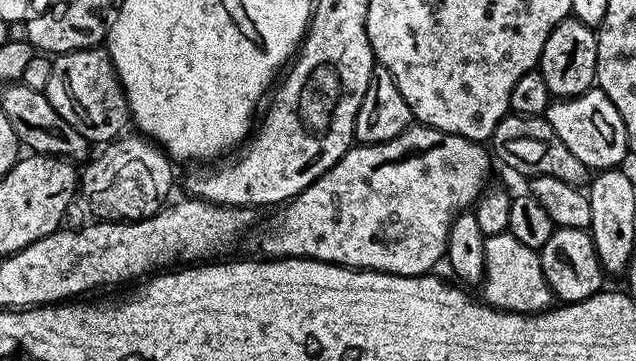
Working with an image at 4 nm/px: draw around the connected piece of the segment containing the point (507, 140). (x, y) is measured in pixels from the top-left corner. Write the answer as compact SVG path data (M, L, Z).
M511 113L506 115L495 127L490 145L498 161L500 159L508 168L524 175L523 177L534 175L558 177L568 184L579 187L589 182L590 169L583 165L570 149L567 149L562 139L558 137L558 133L555 133L547 118L543 116L522 116Z

